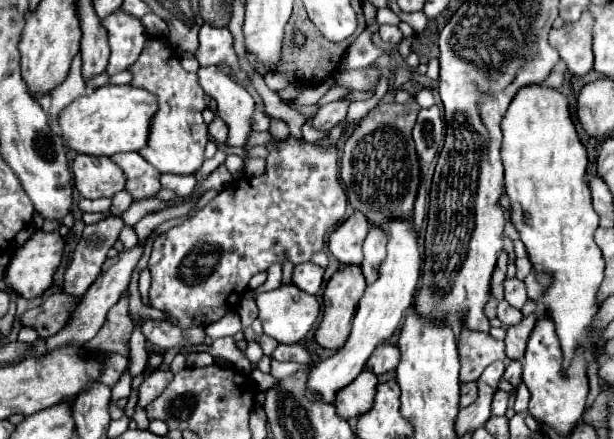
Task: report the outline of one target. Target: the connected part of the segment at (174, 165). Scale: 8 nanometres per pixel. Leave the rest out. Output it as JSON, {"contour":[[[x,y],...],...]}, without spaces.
{"contour":[[[151,37],[145,53],[141,53],[139,61],[135,61],[129,71],[133,71],[135,87],[143,87],[159,97],[157,117],[153,117],[149,145],[139,151],[139,155],[149,161],[159,173],[173,173],[173,175],[195,175],[203,161],[205,161],[205,145],[209,143],[207,123],[203,121],[205,91],[199,85],[197,73],[187,73],[179,65],[177,53],[165,39]]]}

